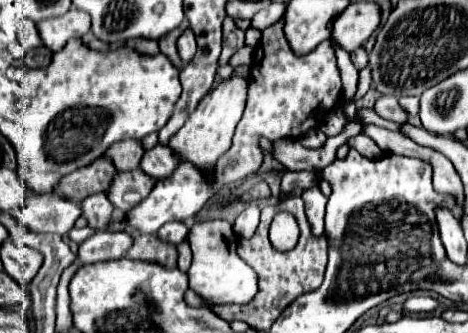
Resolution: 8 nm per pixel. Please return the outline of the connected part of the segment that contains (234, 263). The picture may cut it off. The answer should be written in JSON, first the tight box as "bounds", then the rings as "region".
{"bounds":[189,219,257,305],"region":[[[215,219],[203,221],[195,225],[189,233],[189,245],[193,251],[193,263],[189,267],[189,287],[197,291],[205,301],[221,305],[221,303],[237,303],[247,305],[257,291],[257,275],[255,271],[237,255],[237,235],[233,233],[231,223]]]}

